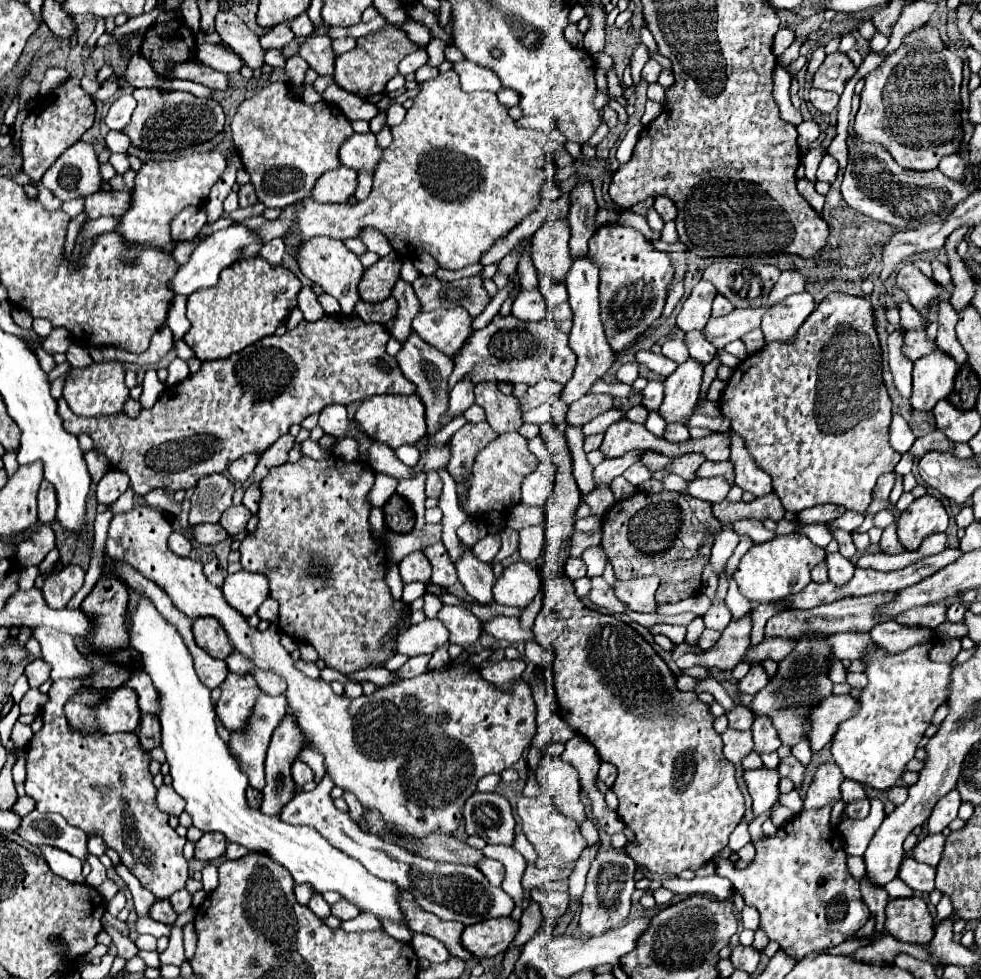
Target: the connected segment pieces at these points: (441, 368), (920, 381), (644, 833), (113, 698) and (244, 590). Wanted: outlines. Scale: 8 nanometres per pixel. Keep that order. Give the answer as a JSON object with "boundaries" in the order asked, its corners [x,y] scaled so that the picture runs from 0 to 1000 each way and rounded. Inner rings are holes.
{"boundaries":[[[[419,339],[419,343],[411,349],[407,362],[403,364],[413,386],[419,388],[423,394],[425,394],[425,402],[427,407],[431,409],[433,417],[435,417],[435,445],[443,443],[445,437],[448,437],[448,427],[450,423],[456,421],[456,415],[458,415],[458,398],[456,398],[456,388],[458,388],[458,382],[462,378],[462,368],[452,362],[452,360],[445,360],[445,355],[439,355],[439,351],[433,351],[433,347],[427,347],[427,343],[423,343],[423,339]]],[[[959,355],[953,358],[953,362],[941,364],[933,370],[929,402],[929,415],[933,419],[951,419],[951,415],[971,398],[978,374],[965,364],[965,360],[959,360]]],[[[564,433],[551,435],[551,445],[562,462],[562,472],[568,476],[566,498],[556,515],[556,558],[552,567],[555,610],[552,621],[545,633],[543,648],[554,660],[562,660],[564,672],[564,703],[570,717],[572,733],[582,746],[596,752],[613,772],[629,784],[625,809],[631,817],[629,831],[645,848],[649,862],[639,864],[639,872],[662,891],[692,893],[696,889],[710,889],[715,883],[743,862],[743,852],[755,840],[759,823],[757,811],[749,797],[749,782],[737,772],[735,752],[727,746],[727,729],[723,719],[717,719],[708,707],[690,703],[690,693],[666,660],[641,637],[627,629],[615,629],[598,621],[578,592],[574,576],[580,570],[580,552],[584,545],[584,525],[592,511],[592,503],[582,484],[582,464],[574,441]]],[[[121,701],[115,705],[95,705],[95,703],[83,703],[78,705],[72,715],[66,719],[66,731],[74,746],[85,750],[117,750],[117,748],[136,748],[142,742],[142,721],[140,721],[140,709],[129,703]]],[[[252,582],[231,586],[227,597],[227,609],[240,623],[244,623],[248,629],[254,631],[274,609],[272,588],[266,588],[262,584],[252,584]]]]}

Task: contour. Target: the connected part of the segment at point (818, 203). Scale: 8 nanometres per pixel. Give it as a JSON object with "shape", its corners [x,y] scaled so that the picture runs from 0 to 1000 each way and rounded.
{"shape":[[[814,182],[812,194],[814,194],[814,198],[817,198],[833,217],[837,217],[839,206],[841,206],[841,200],[837,200],[837,198],[831,194],[831,186],[827,186],[827,184],[823,184],[823,182]]]}

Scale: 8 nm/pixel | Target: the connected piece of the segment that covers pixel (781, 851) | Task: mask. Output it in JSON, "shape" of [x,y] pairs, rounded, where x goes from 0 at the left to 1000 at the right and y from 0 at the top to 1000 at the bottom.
{"shape":[[[847,825],[837,827],[819,827],[814,834],[800,840],[790,854],[782,854],[770,862],[770,876],[759,889],[747,889],[745,878],[729,880],[731,893],[745,899],[747,907],[753,909],[759,917],[759,923],[770,925],[776,934],[776,948],[782,956],[804,972],[806,977],[821,979],[825,974],[837,974],[847,966],[857,964],[863,958],[870,958],[872,952],[886,940],[884,923],[880,923],[876,901],[865,893],[861,885],[861,868],[853,848],[845,846]]]}

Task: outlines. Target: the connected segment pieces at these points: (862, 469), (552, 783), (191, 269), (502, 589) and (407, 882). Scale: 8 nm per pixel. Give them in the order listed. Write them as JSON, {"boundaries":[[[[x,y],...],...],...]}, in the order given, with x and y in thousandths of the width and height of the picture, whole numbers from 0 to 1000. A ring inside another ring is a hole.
{"boundaries":[[[[849,298],[849,300],[841,302],[833,311],[833,315],[829,317],[829,321],[817,331],[817,335],[810,341],[808,349],[782,349],[778,353],[778,358],[774,358],[772,362],[759,366],[749,376],[745,388],[741,390],[741,396],[737,398],[737,404],[733,409],[733,417],[735,417],[735,423],[739,427],[743,427],[745,439],[757,447],[759,458],[764,460],[764,464],[770,470],[770,474],[788,488],[788,503],[796,509],[800,521],[804,521],[804,523],[817,523],[821,519],[845,513],[845,515],[861,517],[867,523],[884,525],[884,519],[890,513],[888,505],[890,505],[890,496],[892,496],[894,488],[898,484],[902,484],[902,482],[910,482],[912,476],[914,476],[914,472],[918,470],[918,464],[912,462],[908,458],[908,454],[906,454],[908,407],[906,407],[902,390],[900,390],[898,353],[896,353],[896,341],[894,341],[894,335],[892,335],[890,313],[888,313],[888,308],[882,302],[867,302],[867,300],[859,300],[859,298]]],[[[554,774],[551,787],[547,793],[549,801],[554,803],[556,811],[566,819],[570,829],[582,834],[590,844],[596,840],[594,819],[590,817],[590,801],[588,801],[588,787],[574,778],[572,774]]],[[[238,229],[238,231],[233,231],[233,233],[221,235],[221,237],[217,237],[215,241],[211,241],[211,243],[199,253],[199,257],[197,257],[195,264],[193,264],[193,268],[180,276],[178,284],[174,286],[174,294],[176,294],[178,300],[189,300],[189,302],[197,300],[197,298],[203,296],[203,294],[215,294],[215,292],[219,292],[219,290],[223,288],[225,276],[233,274],[235,270],[240,270],[240,268],[244,268],[244,266],[264,261],[266,253],[268,253],[268,245],[266,245],[256,233],[252,233],[252,231],[248,231],[248,229]]],[[[525,574],[513,582],[503,599],[505,615],[535,621],[551,601],[549,584],[537,574]]],[[[331,795],[327,801],[323,801],[317,809],[305,809],[286,829],[286,838],[293,842],[313,842],[317,846],[323,846],[325,852],[331,854],[333,860],[337,860],[348,870],[356,872],[358,876],[366,878],[374,891],[390,897],[401,899],[407,903],[407,907],[421,913],[423,921],[443,934],[450,940],[464,940],[474,946],[486,944],[498,938],[519,936],[523,932],[523,917],[513,909],[498,903],[498,899],[488,891],[484,885],[464,885],[464,883],[452,883],[443,878],[435,878],[429,874],[423,874],[421,870],[415,870],[407,866],[401,860],[394,860],[382,852],[370,850],[356,831],[346,829],[339,823],[339,817],[335,813],[339,805],[339,799]]]]}

